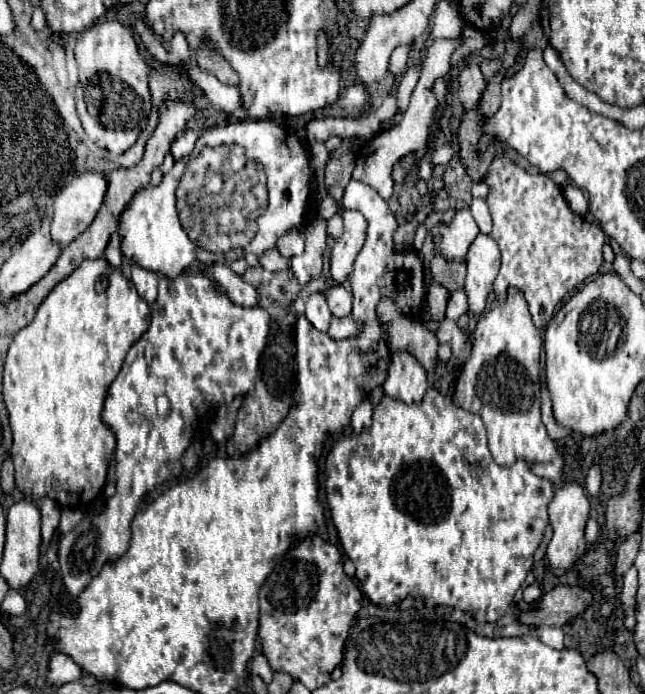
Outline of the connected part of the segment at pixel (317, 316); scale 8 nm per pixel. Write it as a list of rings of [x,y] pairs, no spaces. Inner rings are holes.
[[[322,291],[318,293],[312,293],[306,301],[306,317],[308,321],[318,329],[318,331],[328,331],[328,325],[330,325],[330,319],[332,319],[332,313],[328,309],[328,303],[326,303],[326,297]]]

